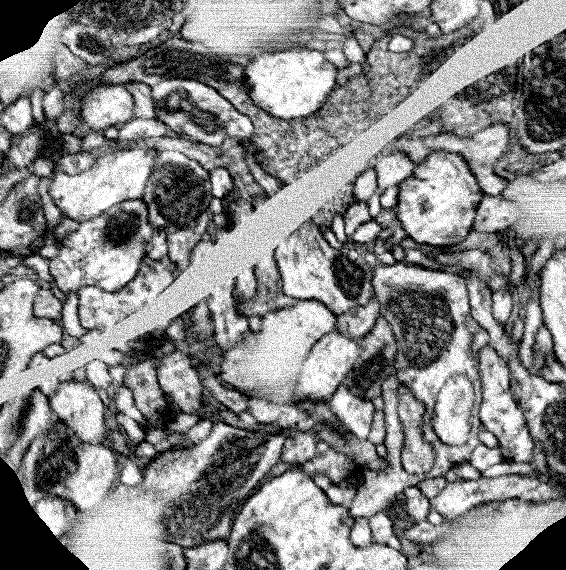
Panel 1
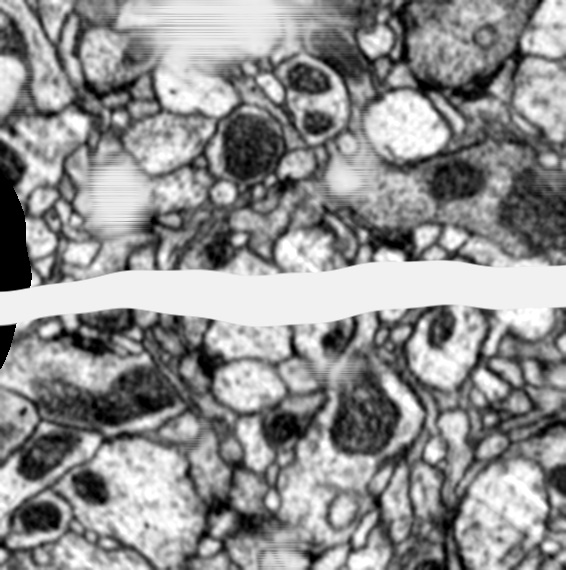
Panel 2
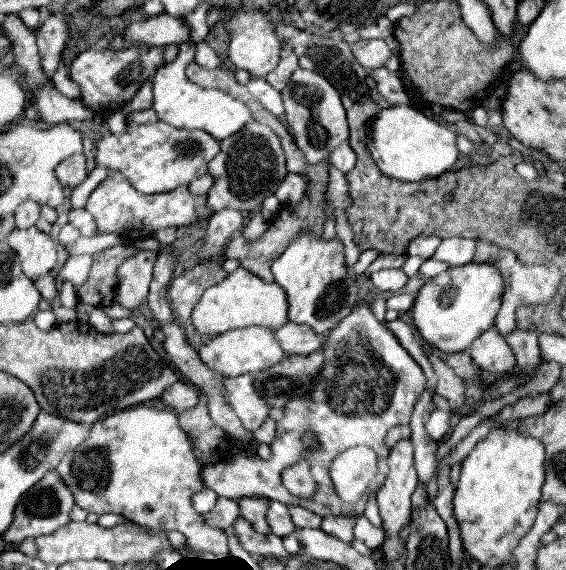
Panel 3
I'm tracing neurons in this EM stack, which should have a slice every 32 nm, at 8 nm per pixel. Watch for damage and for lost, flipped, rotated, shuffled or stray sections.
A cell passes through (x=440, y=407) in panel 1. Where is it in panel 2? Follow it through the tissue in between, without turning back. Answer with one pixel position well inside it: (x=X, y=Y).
(x=344, y=510)

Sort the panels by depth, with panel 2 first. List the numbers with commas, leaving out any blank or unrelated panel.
2, 3, 1

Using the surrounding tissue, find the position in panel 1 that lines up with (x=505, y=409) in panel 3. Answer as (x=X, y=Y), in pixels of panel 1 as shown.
(x=542, y=242)

